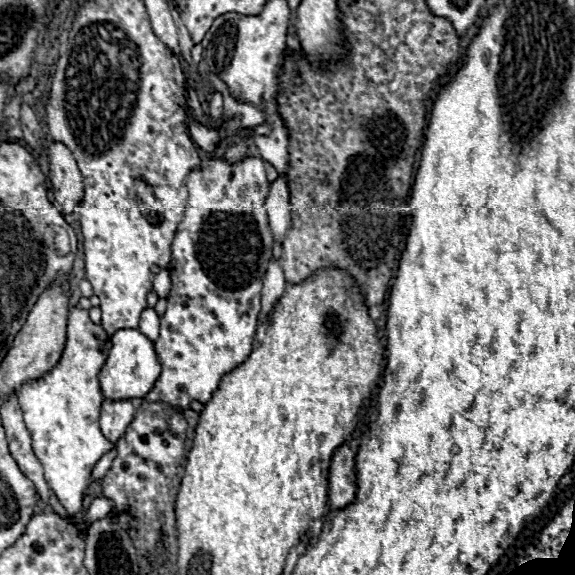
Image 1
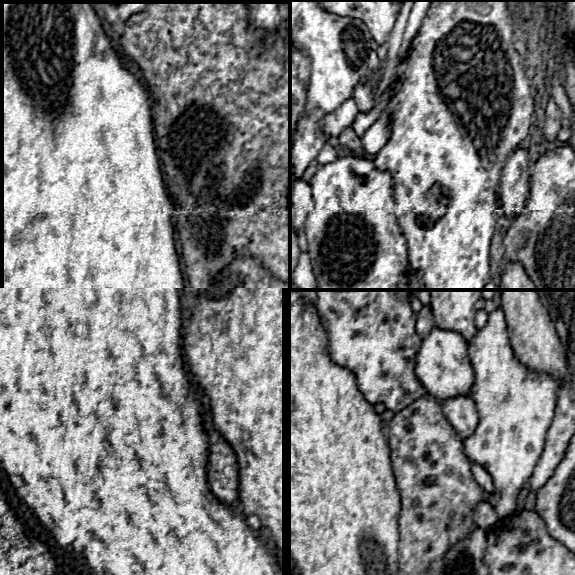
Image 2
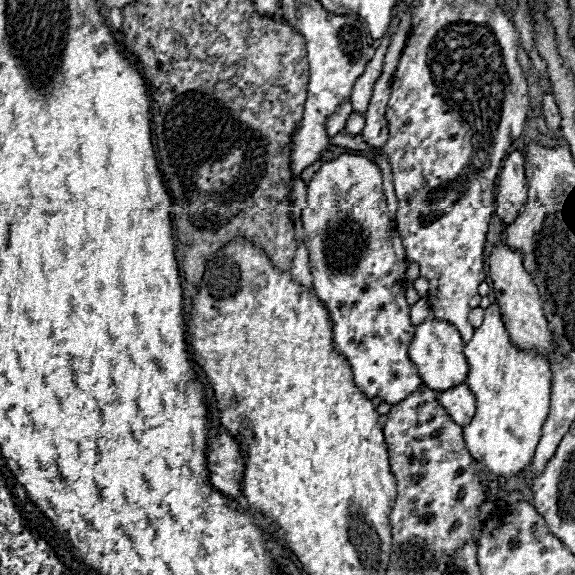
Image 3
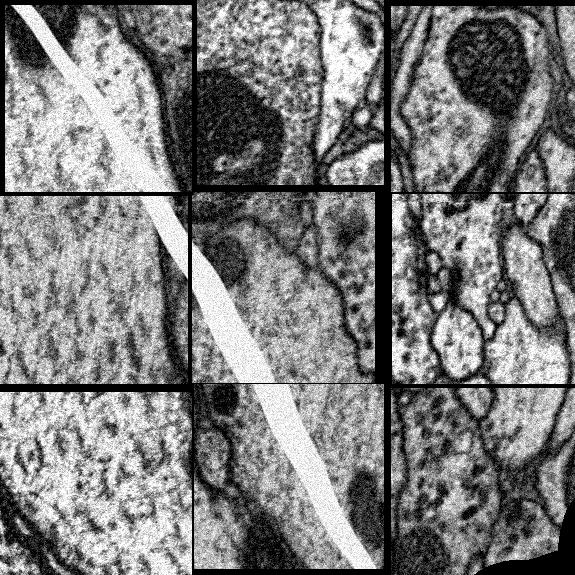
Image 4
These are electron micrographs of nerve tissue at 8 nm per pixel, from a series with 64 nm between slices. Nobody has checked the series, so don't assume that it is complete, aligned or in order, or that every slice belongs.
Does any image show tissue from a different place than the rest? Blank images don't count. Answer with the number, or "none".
none

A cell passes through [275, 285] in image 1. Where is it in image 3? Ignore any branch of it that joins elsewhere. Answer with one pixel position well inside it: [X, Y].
[301, 272]

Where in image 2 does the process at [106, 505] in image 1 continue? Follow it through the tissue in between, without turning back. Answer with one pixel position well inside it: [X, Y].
[485, 515]

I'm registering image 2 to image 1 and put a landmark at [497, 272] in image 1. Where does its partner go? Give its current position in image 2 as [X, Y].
[80, 275]

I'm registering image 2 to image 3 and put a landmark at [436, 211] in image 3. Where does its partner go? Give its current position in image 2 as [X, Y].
[440, 213]

